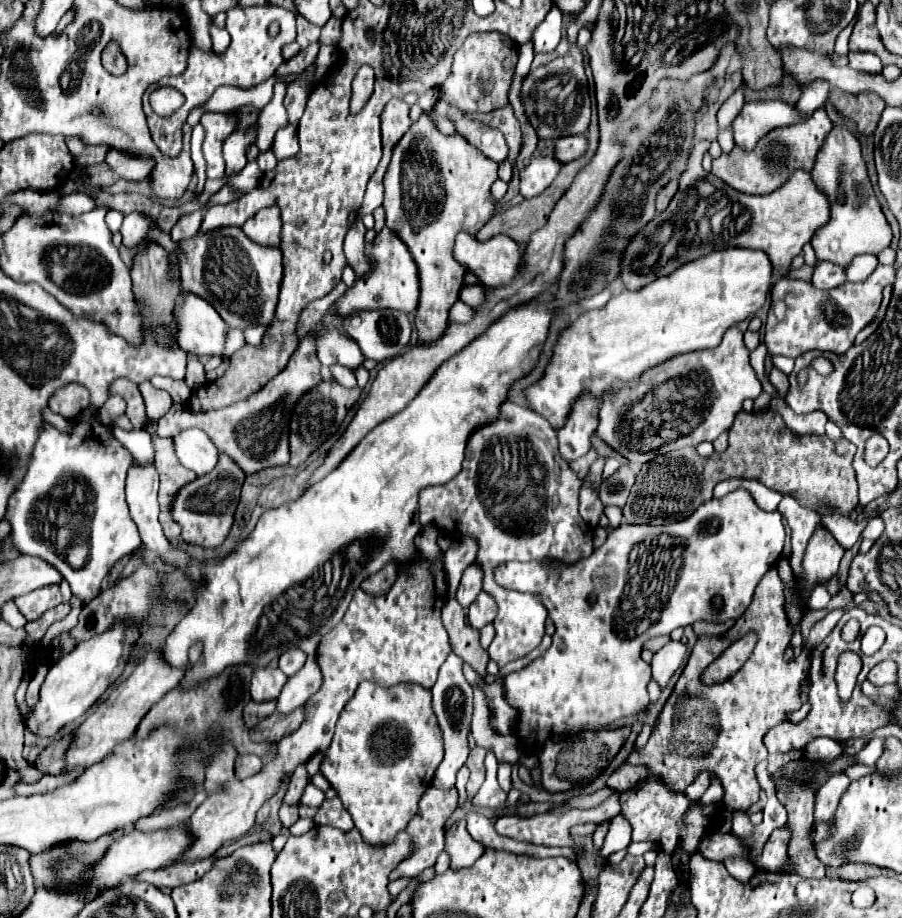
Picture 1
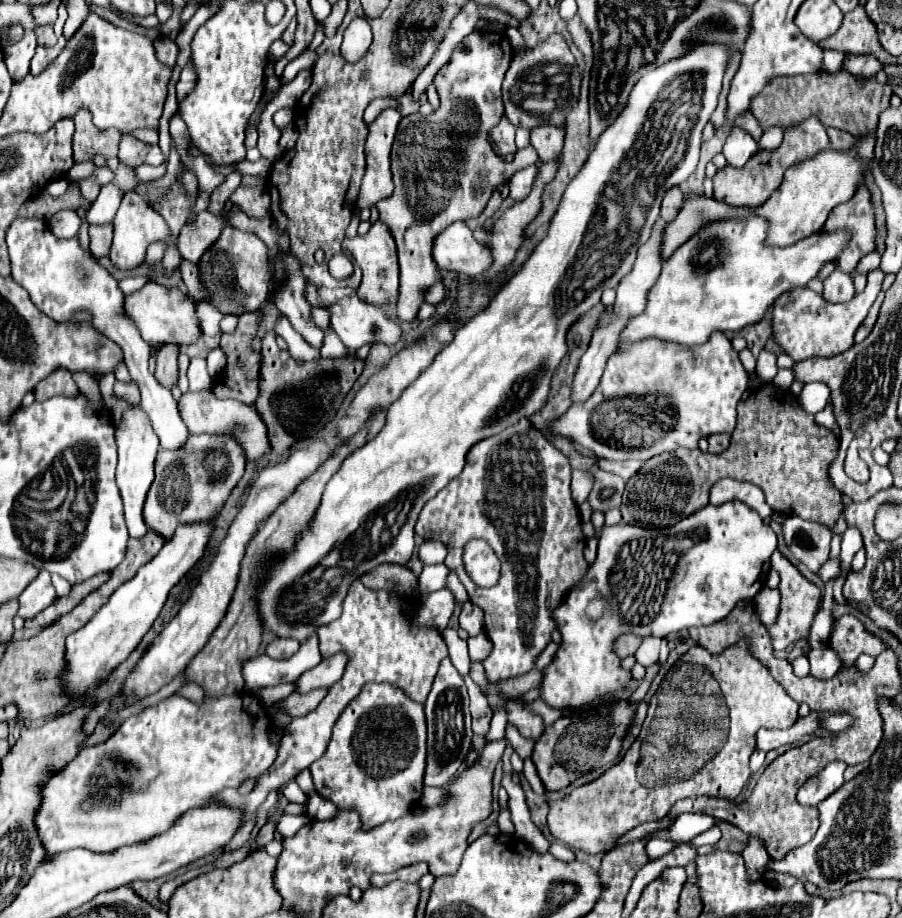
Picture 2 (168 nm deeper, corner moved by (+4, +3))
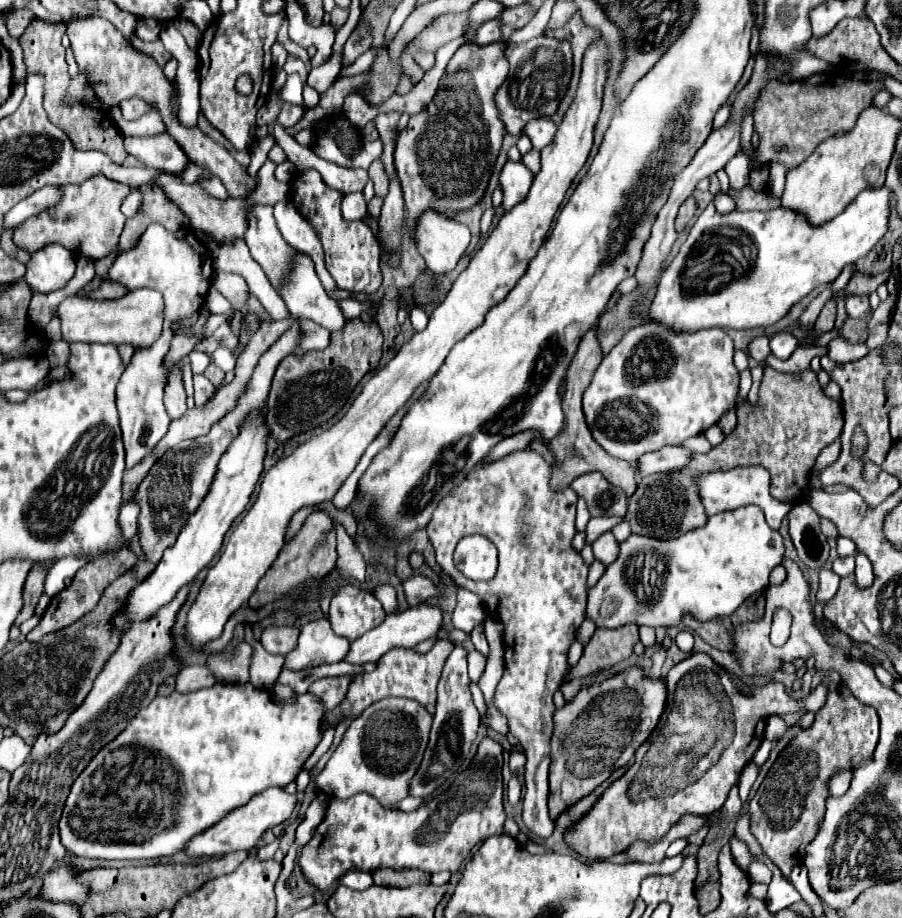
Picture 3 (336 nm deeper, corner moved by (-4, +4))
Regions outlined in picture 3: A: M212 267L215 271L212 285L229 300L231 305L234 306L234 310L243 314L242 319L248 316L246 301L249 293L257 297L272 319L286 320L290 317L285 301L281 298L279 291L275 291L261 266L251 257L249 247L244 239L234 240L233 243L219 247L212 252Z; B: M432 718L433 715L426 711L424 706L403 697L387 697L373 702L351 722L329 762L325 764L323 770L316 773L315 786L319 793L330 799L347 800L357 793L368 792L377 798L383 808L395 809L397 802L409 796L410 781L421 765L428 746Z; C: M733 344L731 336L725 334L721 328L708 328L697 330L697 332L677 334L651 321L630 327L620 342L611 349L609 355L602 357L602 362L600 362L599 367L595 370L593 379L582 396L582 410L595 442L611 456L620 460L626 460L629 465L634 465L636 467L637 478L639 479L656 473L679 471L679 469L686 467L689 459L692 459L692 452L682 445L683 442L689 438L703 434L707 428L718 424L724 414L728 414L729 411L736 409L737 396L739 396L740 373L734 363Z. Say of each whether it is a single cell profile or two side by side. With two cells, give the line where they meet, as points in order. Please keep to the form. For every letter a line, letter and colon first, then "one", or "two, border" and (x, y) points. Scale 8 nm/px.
A: two, border (215, 272), (221, 270), (238, 273), (244, 280), (249, 292)
B: one
C: two, border (681, 445), (664, 445), (652, 451), (647, 451), (636, 461), (635, 465)

